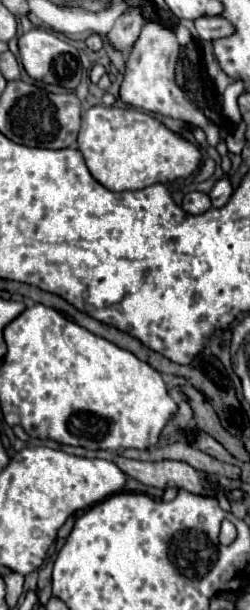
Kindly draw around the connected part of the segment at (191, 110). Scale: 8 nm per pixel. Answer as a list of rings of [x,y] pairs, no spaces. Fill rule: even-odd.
[[[147,22],[141,30],[139,40],[135,42],[129,58],[127,58],[127,70],[125,78],[121,82],[119,96],[127,106],[141,108],[153,114],[161,114],[167,118],[183,120],[191,126],[199,126],[207,134],[209,146],[217,146],[219,142],[219,128],[209,124],[209,120],[185,98],[183,90],[175,84],[175,62],[179,56],[179,44],[175,38],[175,32],[165,28],[159,22]]]

